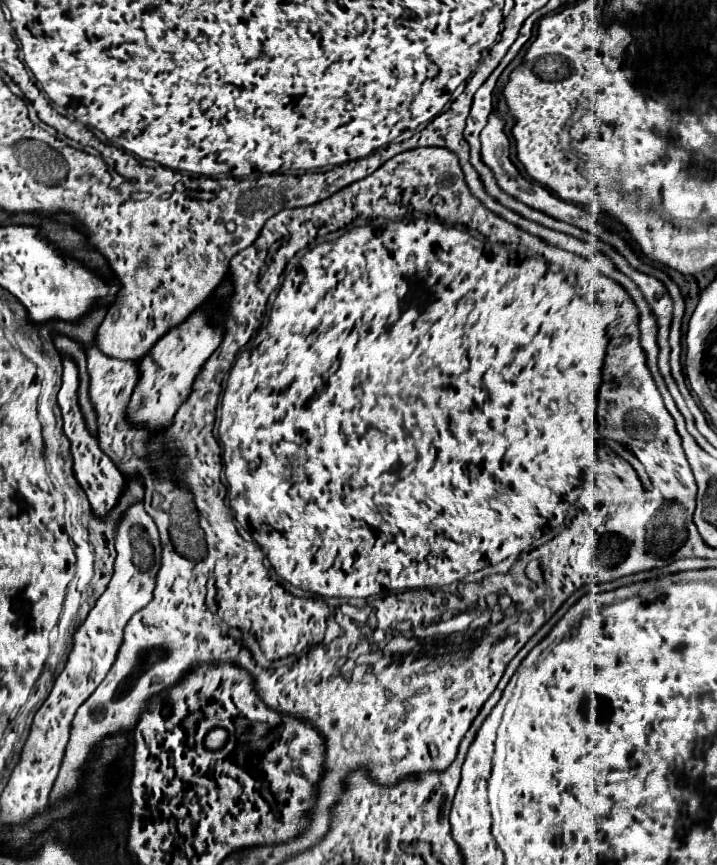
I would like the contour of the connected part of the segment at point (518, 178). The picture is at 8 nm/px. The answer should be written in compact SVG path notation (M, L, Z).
M492 113L490 119L488 119L488 125L486 125L486 127L482 129L482 133L480 133L480 143L482 143L480 155L482 155L484 165L494 173L494 179L496 179L498 187L500 187L506 195L514 197L516 201L520 201L520 203L524 203L524 205L528 205L528 207L532 207L532 209L536 209L536 211L542 211L542 213L546 213L546 215L550 215L550 217L554 217L554 219L558 219L558 221L576 225L576 227L580 227L580 229L584 229L584 231L588 231L588 233L592 233L592 235L596 237L596 223L592 223L592 221L588 221L586 217L582 217L582 215L578 213L578 207L576 207L576 205L566 203L566 201L554 197L548 189L540 187L540 185L534 183L534 181L524 179L524 177L518 173L518 169L514 167L514 163L512 163L510 157L508 157L508 155L510 155L510 141L508 141L508 137L504 135L502 127L504 127L504 123L500 121L500 117L498 117L496 113Z

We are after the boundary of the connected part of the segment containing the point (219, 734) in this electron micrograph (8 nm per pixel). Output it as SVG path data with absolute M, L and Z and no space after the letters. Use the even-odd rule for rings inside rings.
M212 729L208 735L206 735L206 749L220 749L224 743L226 743L228 735L224 729Z

